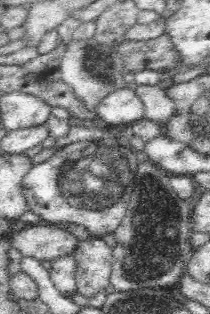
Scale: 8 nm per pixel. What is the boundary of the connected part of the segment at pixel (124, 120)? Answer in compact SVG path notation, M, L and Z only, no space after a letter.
M126 87L111 91L94 106L96 119L107 126L130 125L145 117L143 101Z

